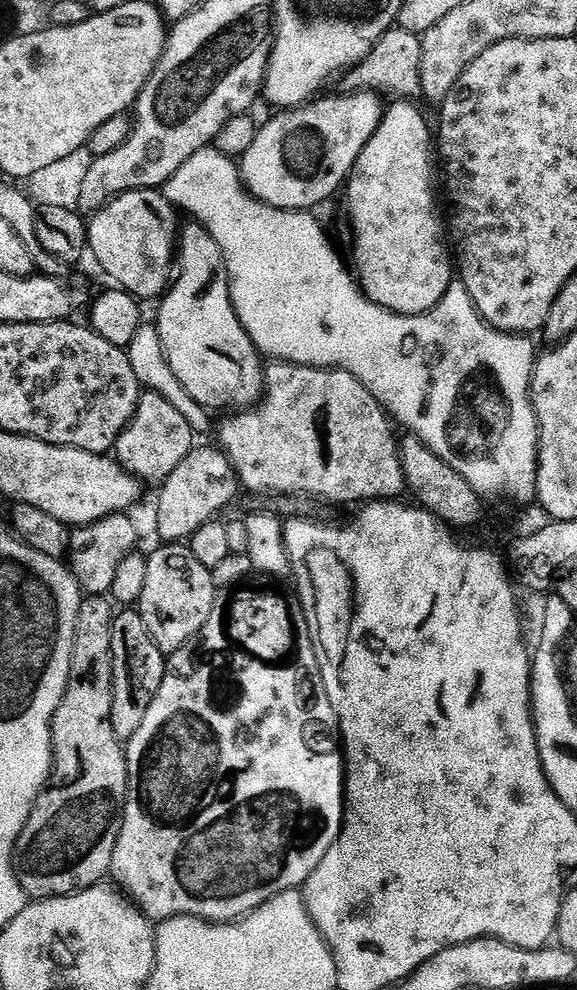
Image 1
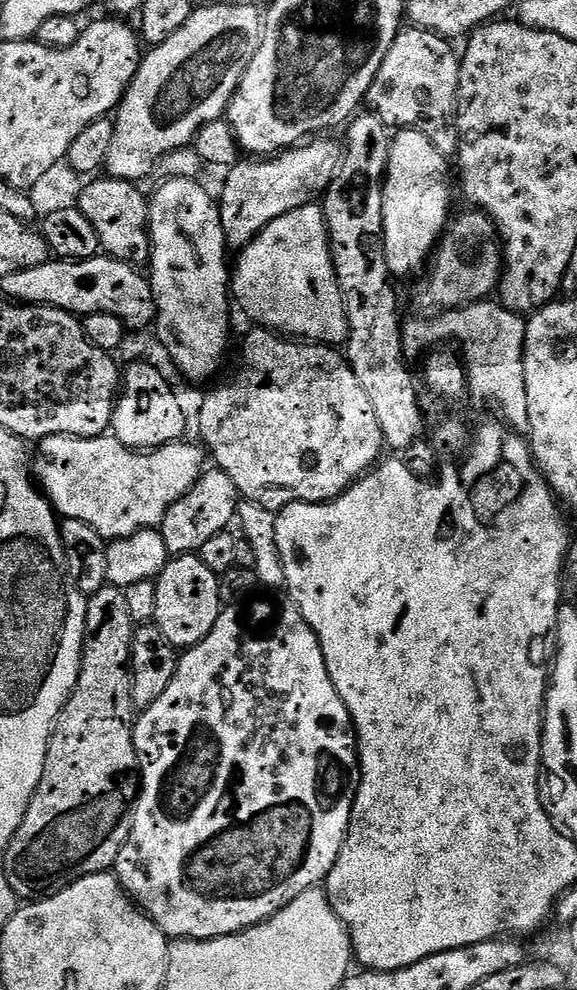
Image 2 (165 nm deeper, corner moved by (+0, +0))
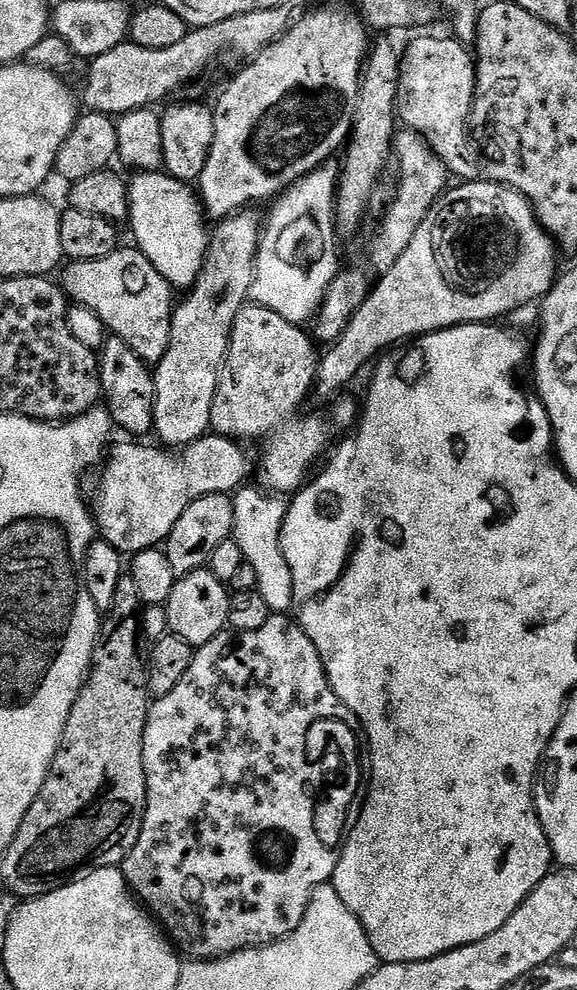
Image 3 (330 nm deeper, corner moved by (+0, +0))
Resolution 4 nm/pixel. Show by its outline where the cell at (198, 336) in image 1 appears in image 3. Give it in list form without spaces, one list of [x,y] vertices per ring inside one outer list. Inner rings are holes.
[[[144,170],[133,176],[136,177],[127,185],[127,223],[132,224],[135,247],[173,289],[191,289],[204,265],[210,239],[199,195],[191,192],[185,181],[176,180],[160,170]]]

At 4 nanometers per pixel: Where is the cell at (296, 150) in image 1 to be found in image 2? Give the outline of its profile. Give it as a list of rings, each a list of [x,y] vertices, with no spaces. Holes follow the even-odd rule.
[[[312,138],[301,143],[295,148],[287,149],[271,158],[256,158],[253,164],[237,162],[232,165],[228,176],[224,180],[224,193],[218,196],[220,206],[220,217],[222,218],[222,230],[224,231],[224,242],[229,249],[242,250],[271,220],[277,220],[296,208],[319,201],[324,191],[332,185],[333,178],[340,170],[342,159],[342,148],[338,143],[328,138]]]

